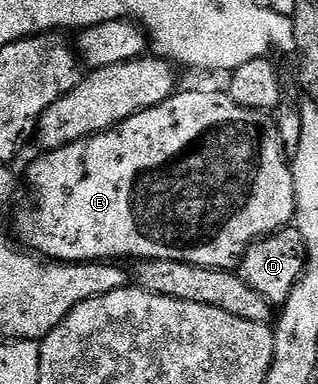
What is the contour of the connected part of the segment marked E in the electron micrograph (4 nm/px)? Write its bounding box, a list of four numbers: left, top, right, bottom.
[17,91,296,270]

